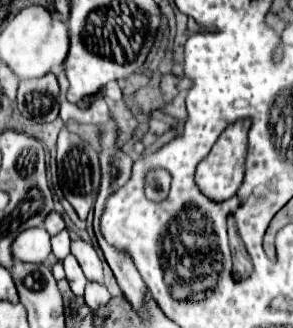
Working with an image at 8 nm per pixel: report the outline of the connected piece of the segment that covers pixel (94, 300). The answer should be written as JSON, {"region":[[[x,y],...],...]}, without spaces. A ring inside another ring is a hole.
{"region":[[[87,281],[87,287],[85,287],[85,303],[97,311],[101,305],[107,305],[111,299],[107,287],[103,283],[93,283],[93,281]]]}

